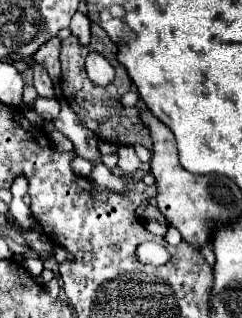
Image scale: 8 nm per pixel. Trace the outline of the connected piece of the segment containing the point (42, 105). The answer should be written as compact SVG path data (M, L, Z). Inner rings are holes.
M36 97L34 101L34 111L46 119L46 121L54 121L60 113L60 103L56 99L46 99L46 97Z

